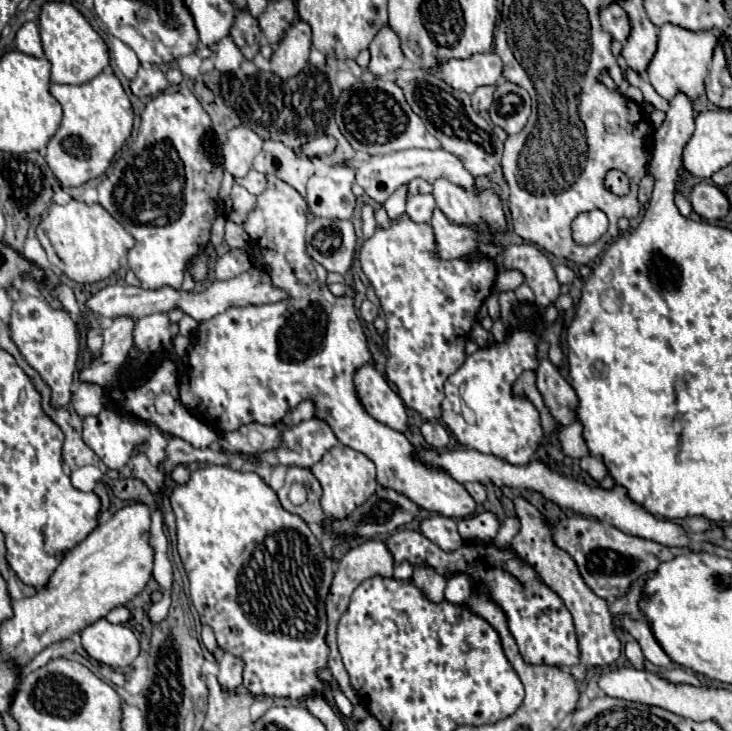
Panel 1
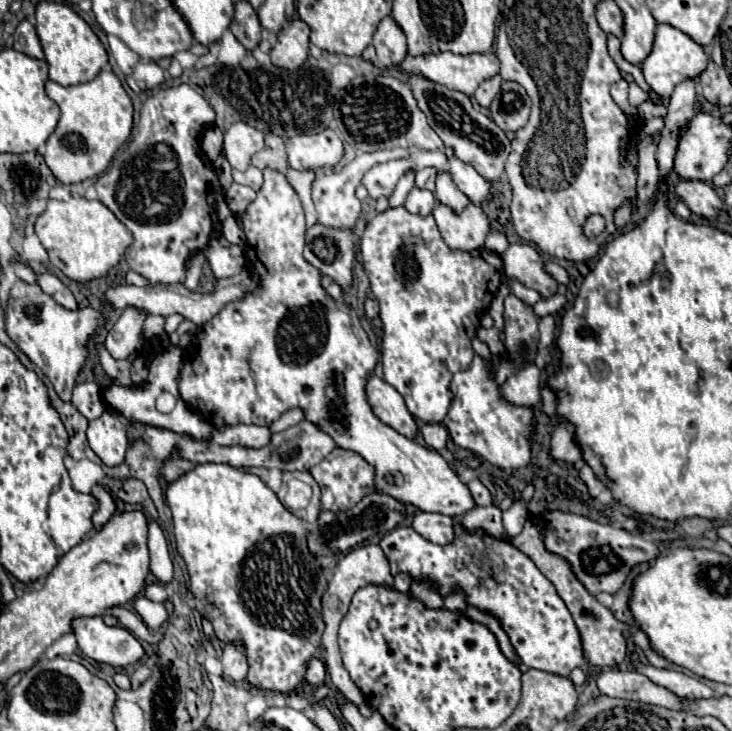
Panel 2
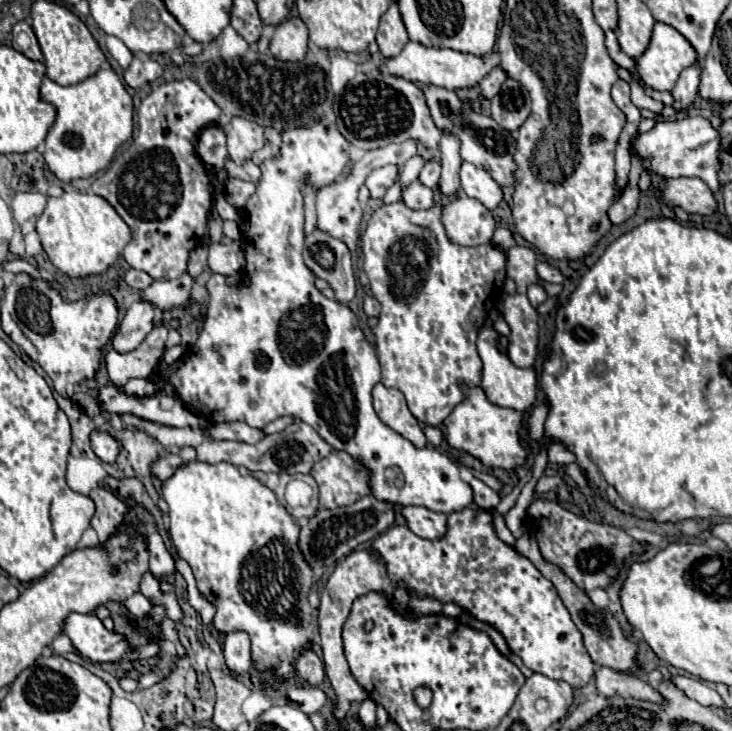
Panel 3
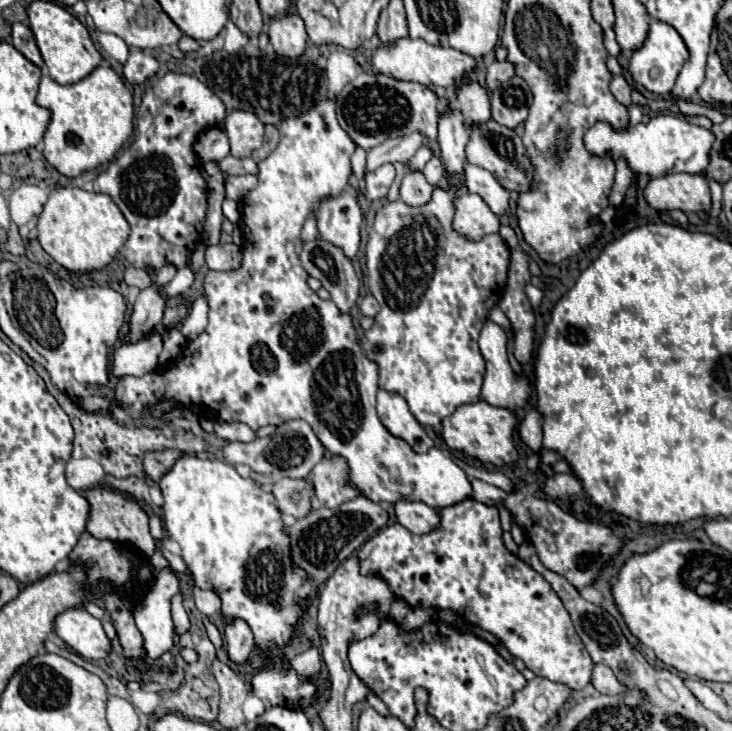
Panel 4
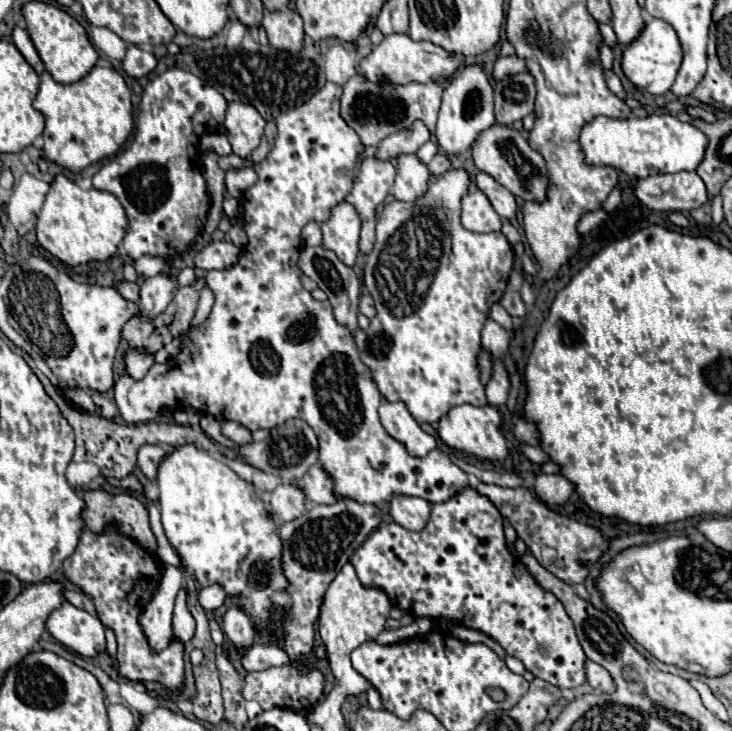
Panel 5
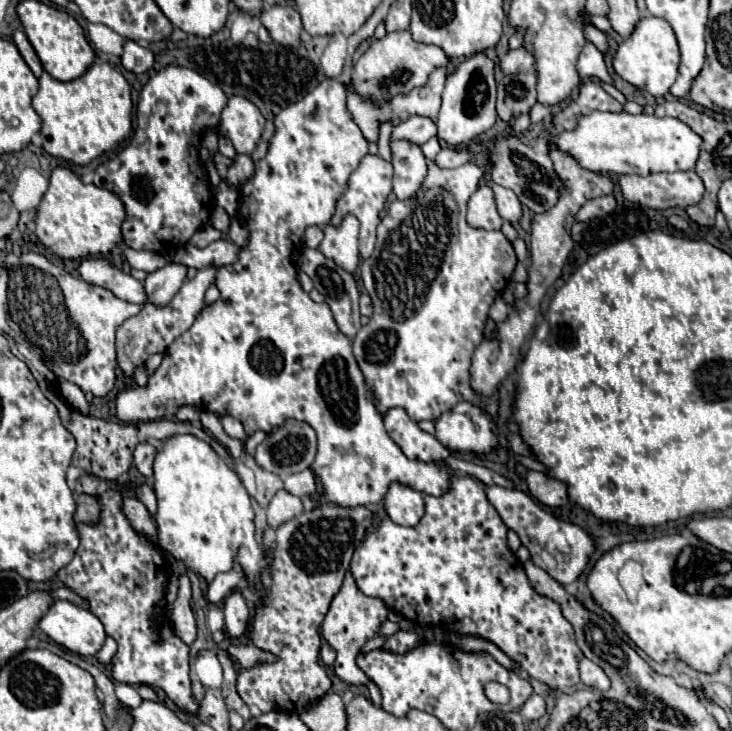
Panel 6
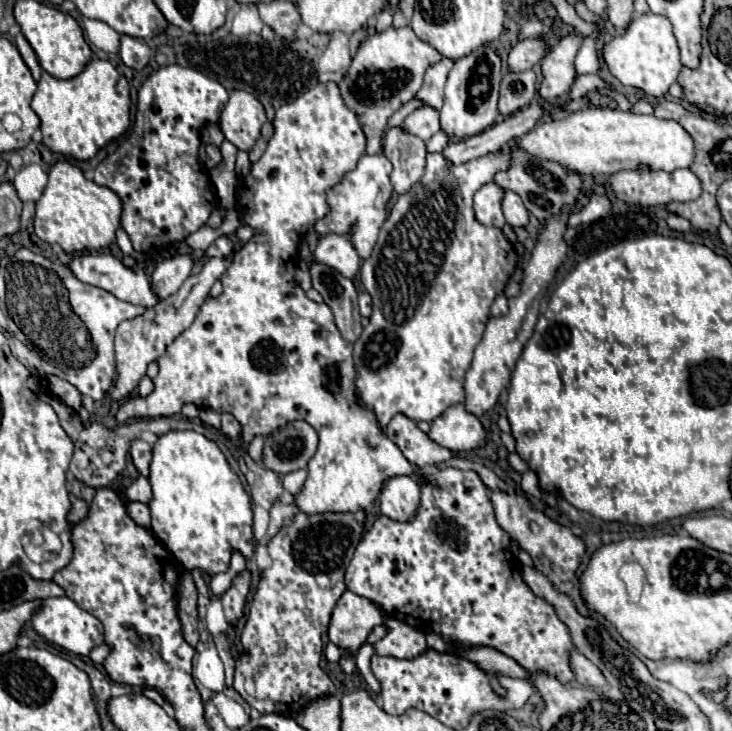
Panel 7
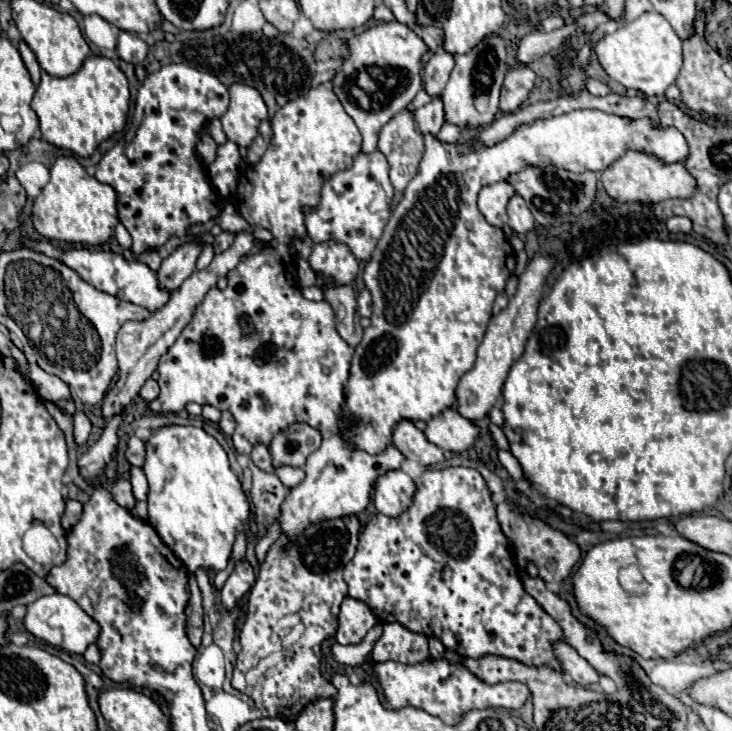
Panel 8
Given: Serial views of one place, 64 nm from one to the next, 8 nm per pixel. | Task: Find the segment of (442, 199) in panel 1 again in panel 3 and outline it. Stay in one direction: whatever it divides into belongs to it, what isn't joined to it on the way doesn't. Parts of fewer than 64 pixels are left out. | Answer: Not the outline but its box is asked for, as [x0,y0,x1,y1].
[440,132,460,196]

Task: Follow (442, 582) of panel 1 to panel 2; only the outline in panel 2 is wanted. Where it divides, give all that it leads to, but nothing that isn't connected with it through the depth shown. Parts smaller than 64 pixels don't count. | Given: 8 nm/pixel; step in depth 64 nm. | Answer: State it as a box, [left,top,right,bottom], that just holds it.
[410,582,442,610]

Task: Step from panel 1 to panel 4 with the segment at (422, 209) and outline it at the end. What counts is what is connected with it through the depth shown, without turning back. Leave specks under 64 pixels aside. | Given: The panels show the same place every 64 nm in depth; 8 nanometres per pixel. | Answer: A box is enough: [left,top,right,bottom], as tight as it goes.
[400,164,432,206]

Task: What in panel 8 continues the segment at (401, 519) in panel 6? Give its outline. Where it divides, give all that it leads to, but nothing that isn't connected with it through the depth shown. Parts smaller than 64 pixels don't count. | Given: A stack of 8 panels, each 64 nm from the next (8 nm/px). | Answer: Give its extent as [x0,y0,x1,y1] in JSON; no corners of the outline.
[374,470,414,516]

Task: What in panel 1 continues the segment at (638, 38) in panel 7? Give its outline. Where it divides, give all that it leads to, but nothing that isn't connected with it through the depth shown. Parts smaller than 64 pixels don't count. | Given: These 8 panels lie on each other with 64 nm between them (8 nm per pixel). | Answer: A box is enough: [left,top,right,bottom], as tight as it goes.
[646,24,716,100]

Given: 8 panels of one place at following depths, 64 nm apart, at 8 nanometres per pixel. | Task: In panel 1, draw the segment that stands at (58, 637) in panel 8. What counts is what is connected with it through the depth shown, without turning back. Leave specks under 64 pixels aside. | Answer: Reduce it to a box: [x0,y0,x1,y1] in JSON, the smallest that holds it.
[80,618,140,668]

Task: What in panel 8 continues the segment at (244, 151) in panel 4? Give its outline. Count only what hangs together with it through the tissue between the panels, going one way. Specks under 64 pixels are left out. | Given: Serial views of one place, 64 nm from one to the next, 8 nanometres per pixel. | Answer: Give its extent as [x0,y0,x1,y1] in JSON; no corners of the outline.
[220,84,268,148]

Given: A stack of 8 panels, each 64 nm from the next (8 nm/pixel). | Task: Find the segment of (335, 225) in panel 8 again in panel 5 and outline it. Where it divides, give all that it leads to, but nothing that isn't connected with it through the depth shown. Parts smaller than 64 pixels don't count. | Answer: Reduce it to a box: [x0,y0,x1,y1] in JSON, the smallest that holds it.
[344,158,394,252]

